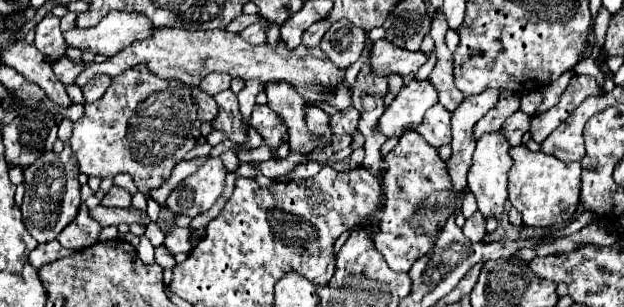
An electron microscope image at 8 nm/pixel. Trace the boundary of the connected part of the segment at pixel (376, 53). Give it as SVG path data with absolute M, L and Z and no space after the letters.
M381 39L381 41L375 41L373 45L371 69L375 75L385 75L385 77L389 77L391 73L415 75L425 61L427 61L427 55L423 51L413 53L413 51L391 45L387 39Z

